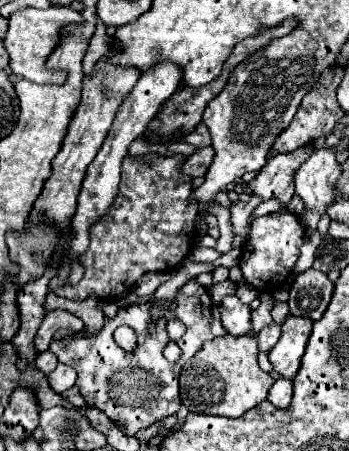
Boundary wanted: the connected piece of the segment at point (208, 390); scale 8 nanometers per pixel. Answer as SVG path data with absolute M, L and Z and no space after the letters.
M231 336L213 338L183 366L181 372L181 402L189 412L215 414L215 416L241 416L267 398L271 384L275 382L257 364L257 336Z

